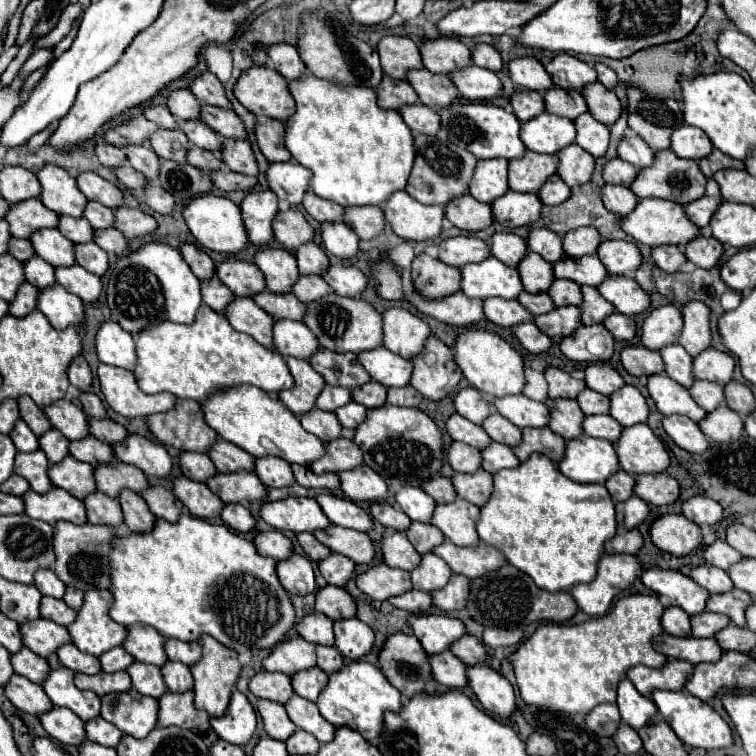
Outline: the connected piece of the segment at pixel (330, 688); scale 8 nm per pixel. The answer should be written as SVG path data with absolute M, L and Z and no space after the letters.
M353 661L347 663L341 671L329 675L329 683L319 695L317 701L319 713L335 727L349 727L361 733L367 741L379 739L383 733L383 717L385 711L399 713L401 709L401 693L387 681L379 667L367 661Z

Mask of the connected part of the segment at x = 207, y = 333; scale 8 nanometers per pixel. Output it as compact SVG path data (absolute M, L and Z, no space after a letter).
M203 305L193 325L177 325L163 321L161 325L149 327L135 337L139 363L135 377L145 393L169 391L179 399L195 399L203 403L217 391L231 389L237 385L253 385L265 393L277 397L281 391L293 389L291 371L285 359L259 345L253 337L239 333L227 323L225 315Z

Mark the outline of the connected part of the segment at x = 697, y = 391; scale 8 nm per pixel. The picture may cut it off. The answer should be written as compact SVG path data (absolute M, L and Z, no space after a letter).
M697 379L689 391L691 391L691 397L693 397L707 413L709 413L709 411L715 411L719 405L725 403L723 387L721 387L721 385L715 385L715 383L699 381L699 379Z

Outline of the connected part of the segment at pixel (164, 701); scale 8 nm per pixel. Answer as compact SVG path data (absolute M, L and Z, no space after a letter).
M193 691L187 693L167 693L159 699L159 727L183 727L183 729L199 729L209 731L209 715L205 711L195 709Z

